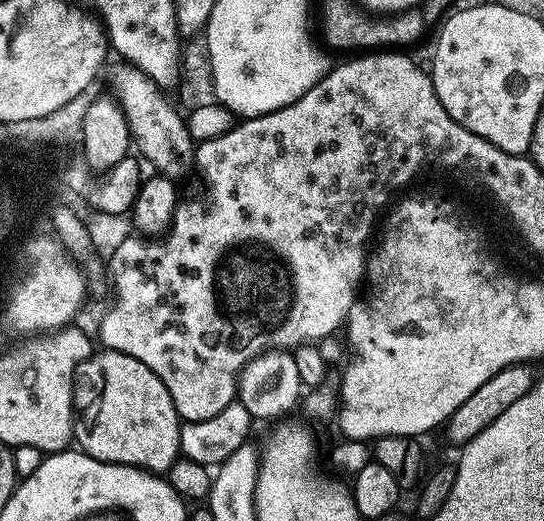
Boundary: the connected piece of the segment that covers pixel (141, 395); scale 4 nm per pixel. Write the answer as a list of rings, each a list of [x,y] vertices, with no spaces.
[[[103,348],[102,353],[91,352],[90,358],[78,364],[74,374],[74,436],[78,441],[77,448],[94,457],[97,461],[107,461],[113,465],[131,465],[144,469],[147,473],[166,475],[175,460],[180,456],[181,429],[176,407],[172,403],[172,395],[168,395],[168,387],[160,383],[160,379],[140,359],[132,359],[132,355],[124,355],[115,349]]]

